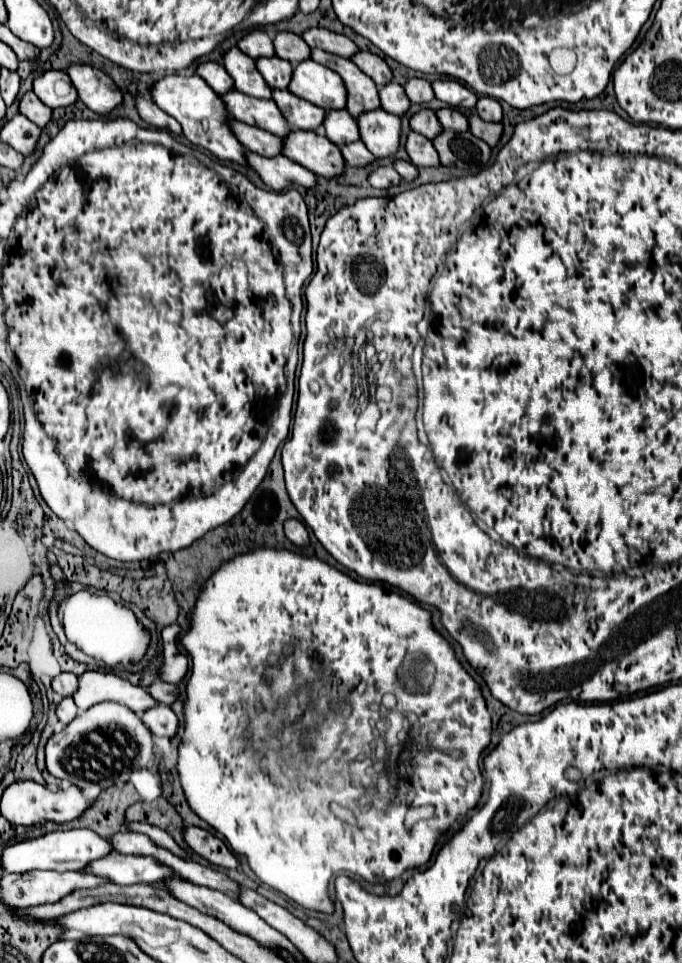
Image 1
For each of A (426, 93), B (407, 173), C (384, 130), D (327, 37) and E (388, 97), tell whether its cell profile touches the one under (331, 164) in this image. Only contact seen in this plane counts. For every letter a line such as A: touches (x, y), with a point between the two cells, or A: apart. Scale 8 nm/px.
A: apart
B: apart
C: apart
D: apart
E: apart

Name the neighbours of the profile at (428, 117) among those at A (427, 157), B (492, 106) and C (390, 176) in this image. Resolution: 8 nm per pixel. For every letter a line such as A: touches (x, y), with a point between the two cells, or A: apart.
A: touches (422, 135)
B: apart
C: apart

